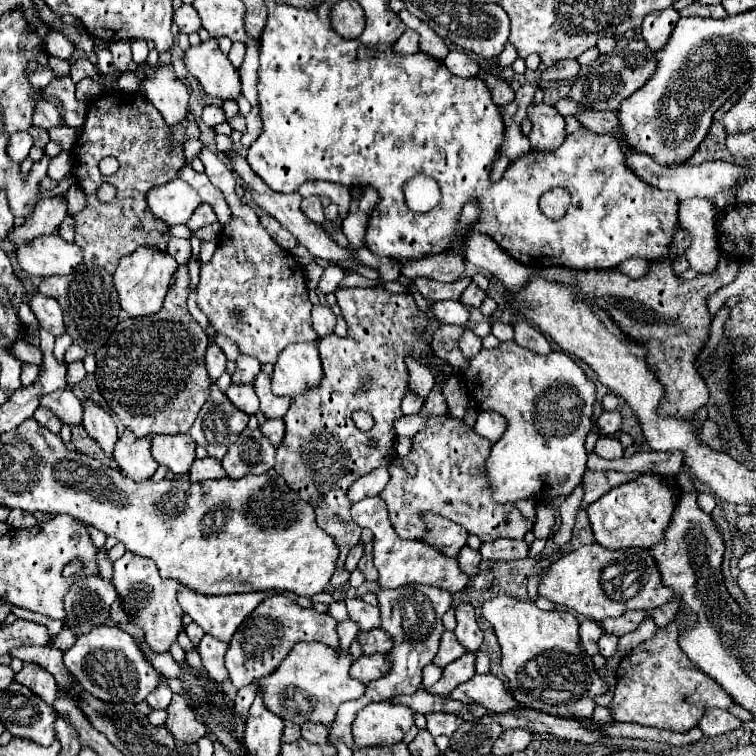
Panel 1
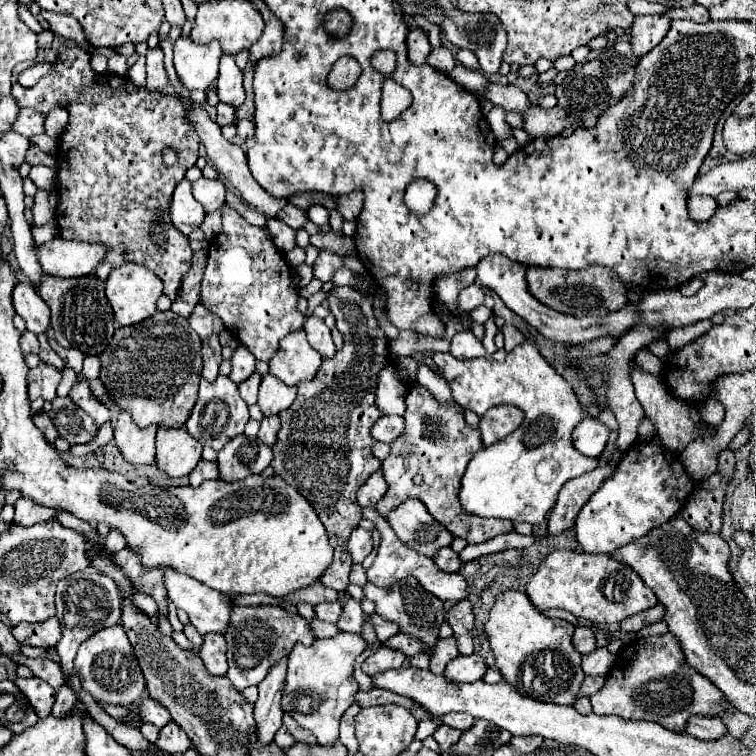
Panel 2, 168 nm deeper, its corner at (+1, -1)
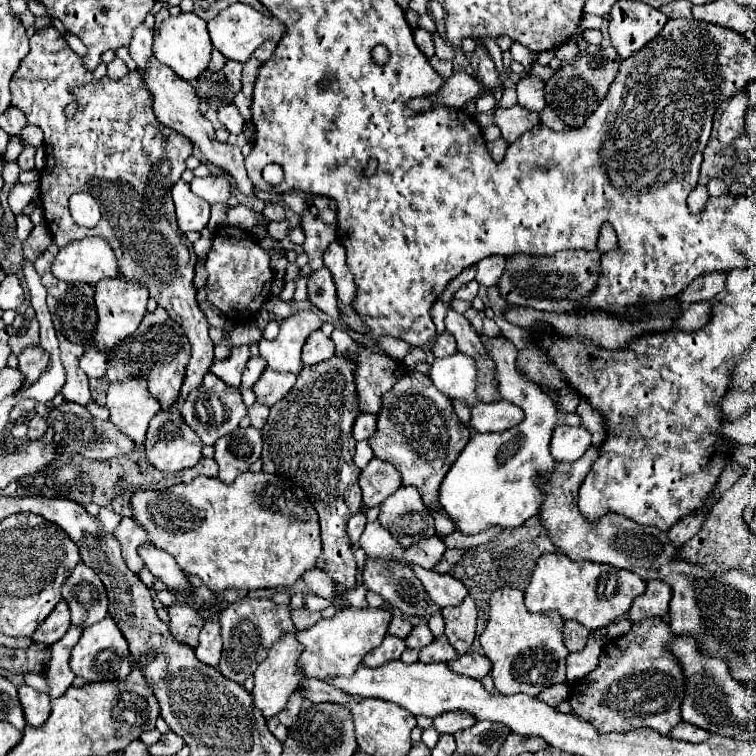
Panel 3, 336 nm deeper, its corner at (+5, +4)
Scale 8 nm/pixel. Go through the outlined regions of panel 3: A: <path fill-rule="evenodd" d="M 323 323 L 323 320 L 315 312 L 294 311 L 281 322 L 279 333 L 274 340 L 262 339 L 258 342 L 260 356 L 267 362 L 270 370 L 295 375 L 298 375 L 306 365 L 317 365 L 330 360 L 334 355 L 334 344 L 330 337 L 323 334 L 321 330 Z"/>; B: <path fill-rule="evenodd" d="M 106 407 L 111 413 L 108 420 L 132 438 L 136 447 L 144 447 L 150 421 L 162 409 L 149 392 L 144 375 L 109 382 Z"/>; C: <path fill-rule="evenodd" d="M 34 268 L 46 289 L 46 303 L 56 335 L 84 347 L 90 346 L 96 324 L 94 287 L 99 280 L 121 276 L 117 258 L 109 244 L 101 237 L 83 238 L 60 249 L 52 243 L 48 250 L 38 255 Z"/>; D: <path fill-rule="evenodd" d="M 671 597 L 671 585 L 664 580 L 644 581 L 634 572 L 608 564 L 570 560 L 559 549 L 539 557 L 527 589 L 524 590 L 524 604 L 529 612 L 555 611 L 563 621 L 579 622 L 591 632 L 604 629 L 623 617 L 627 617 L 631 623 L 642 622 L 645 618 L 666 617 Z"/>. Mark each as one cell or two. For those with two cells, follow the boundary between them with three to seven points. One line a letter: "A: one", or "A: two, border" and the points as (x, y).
A: two, border (320, 329), (313, 331), (302, 345), (301, 360), (305, 365)
B: one
C: two, border (58, 249), (51, 263), (50, 270), (59, 279), (64, 281), (84, 282), (93, 287)
D: two, border (645, 581), (644, 591), (632, 602), (626, 612), (626, 616)

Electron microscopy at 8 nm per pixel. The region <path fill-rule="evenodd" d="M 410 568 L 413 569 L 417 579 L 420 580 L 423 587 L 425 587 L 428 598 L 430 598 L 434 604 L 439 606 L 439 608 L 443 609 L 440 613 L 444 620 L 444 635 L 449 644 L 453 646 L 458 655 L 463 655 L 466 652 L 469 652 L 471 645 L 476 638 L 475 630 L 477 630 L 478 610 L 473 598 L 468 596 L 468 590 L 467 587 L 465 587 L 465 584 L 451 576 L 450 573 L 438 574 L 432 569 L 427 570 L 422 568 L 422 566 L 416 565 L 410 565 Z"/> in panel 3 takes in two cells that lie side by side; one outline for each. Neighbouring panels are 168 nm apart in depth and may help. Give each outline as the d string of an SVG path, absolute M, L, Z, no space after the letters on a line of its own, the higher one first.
M410 565L415 576L420 580L427 591L428 598L439 608L446 606L459 606L468 595L467 587L450 573L437 573L434 570L427 570L422 566Z
M466 596L459 606L446 606L441 610L444 635L458 655L470 651L477 630L477 608L471 596Z

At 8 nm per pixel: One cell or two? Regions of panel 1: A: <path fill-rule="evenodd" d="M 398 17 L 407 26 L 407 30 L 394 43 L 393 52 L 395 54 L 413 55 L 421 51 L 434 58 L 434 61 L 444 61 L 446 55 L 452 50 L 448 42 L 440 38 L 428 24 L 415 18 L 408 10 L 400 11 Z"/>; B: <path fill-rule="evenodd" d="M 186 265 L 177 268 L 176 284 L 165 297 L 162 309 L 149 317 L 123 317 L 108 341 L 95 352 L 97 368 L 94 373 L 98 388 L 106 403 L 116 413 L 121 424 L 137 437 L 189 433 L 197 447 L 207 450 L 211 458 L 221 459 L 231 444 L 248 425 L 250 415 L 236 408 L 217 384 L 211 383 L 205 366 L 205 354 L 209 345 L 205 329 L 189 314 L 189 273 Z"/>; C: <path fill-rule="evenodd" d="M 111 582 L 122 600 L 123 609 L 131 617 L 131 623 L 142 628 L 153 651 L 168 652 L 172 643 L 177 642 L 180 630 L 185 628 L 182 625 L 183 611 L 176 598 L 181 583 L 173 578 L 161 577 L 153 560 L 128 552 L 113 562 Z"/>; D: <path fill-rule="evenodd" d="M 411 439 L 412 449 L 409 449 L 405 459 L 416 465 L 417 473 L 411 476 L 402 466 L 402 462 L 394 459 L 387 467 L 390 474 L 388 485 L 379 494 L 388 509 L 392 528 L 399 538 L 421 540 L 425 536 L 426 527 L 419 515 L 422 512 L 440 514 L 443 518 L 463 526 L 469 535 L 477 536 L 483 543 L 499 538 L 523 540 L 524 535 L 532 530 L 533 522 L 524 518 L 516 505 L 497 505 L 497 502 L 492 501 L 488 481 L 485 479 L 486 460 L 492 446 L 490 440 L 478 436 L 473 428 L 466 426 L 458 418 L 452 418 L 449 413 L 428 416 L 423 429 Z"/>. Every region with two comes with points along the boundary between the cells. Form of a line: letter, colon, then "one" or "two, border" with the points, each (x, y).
A: two, border (407, 29), (411, 28), (417, 33), (420, 50)
B: two, border (211, 383), (208, 386), (207, 399), (192, 422), (189, 432)
C: one
D: one

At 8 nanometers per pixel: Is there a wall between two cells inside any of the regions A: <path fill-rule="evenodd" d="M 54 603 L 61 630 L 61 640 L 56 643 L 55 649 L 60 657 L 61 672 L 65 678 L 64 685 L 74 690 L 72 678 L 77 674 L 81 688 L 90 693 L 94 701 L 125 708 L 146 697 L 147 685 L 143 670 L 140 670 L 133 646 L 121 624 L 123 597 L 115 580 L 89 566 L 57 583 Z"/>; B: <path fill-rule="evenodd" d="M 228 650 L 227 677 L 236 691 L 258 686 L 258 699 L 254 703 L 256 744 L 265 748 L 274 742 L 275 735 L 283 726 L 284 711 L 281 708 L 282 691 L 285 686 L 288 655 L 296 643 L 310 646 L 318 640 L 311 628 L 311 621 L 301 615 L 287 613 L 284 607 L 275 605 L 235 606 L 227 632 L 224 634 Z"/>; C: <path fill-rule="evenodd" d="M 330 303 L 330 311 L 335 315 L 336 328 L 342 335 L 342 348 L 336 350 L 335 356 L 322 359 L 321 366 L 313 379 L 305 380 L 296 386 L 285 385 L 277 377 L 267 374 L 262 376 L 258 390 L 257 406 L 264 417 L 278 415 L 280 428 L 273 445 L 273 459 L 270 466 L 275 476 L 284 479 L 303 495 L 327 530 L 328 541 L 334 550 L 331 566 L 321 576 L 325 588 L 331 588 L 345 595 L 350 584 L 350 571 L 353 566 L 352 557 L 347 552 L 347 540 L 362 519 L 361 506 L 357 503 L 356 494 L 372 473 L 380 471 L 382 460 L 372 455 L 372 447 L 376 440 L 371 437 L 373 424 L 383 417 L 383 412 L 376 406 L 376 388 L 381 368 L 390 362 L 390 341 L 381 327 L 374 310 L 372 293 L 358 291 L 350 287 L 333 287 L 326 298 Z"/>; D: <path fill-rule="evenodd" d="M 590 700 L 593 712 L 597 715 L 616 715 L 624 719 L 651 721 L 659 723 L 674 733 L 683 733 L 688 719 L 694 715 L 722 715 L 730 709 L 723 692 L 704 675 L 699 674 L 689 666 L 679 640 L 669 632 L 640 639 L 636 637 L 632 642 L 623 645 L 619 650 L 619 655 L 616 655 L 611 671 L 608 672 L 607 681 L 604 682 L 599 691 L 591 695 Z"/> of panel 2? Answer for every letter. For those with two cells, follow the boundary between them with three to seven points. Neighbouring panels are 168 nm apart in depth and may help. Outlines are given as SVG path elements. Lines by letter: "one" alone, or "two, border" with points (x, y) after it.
A: two, border (120, 623), (118, 622), (97, 630), (78, 647), (73, 657), (75, 673)
B: two, border (287, 658), (281, 658), (266, 673), (258, 683), (258, 686)
C: two, border (296, 386), (295, 398), (277, 414)
D: one

